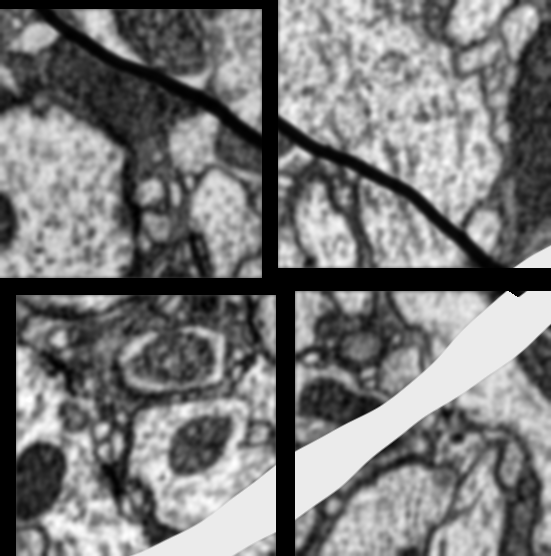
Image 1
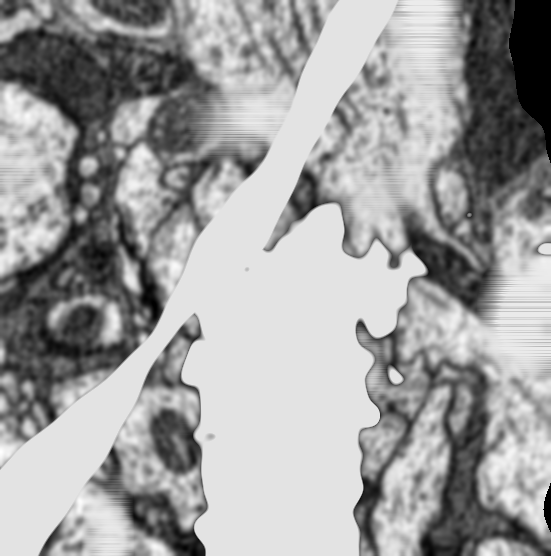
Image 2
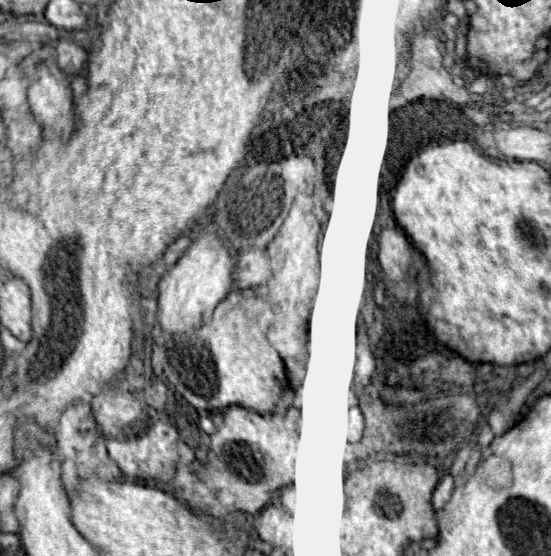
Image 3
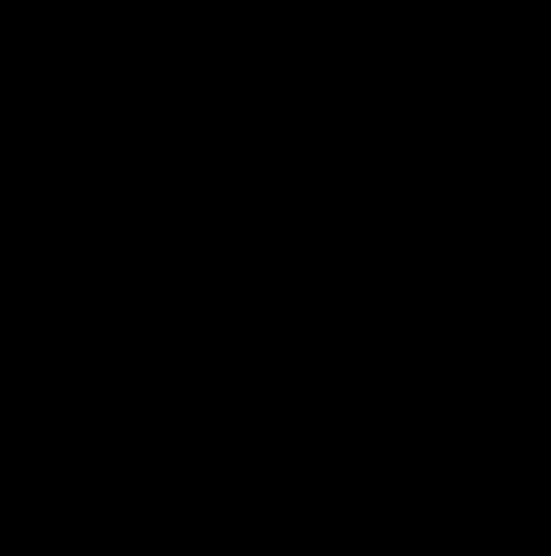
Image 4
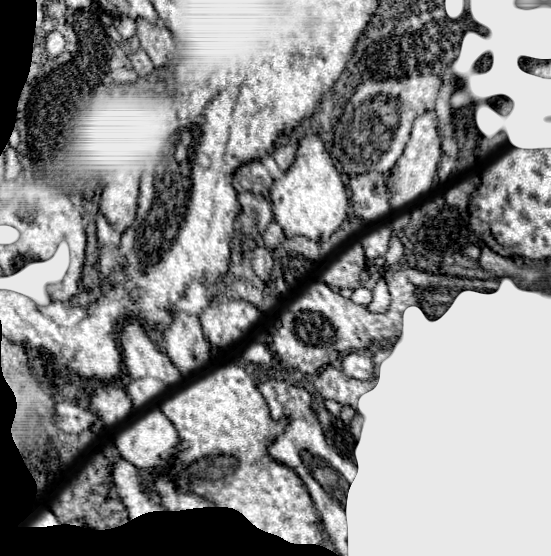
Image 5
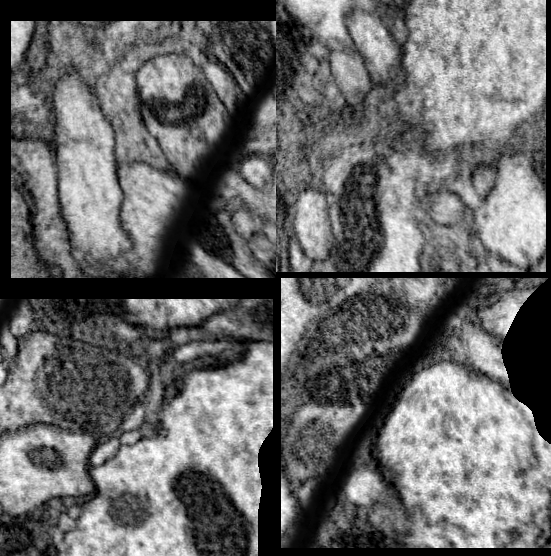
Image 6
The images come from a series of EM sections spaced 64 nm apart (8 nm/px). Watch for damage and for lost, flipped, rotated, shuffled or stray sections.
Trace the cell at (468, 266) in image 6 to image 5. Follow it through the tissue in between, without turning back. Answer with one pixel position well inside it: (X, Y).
(263, 262)

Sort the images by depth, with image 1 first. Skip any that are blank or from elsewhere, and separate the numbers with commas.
1, 2, 3, 5, 6

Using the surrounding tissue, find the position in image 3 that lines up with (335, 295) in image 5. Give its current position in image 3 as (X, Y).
(266, 422)

